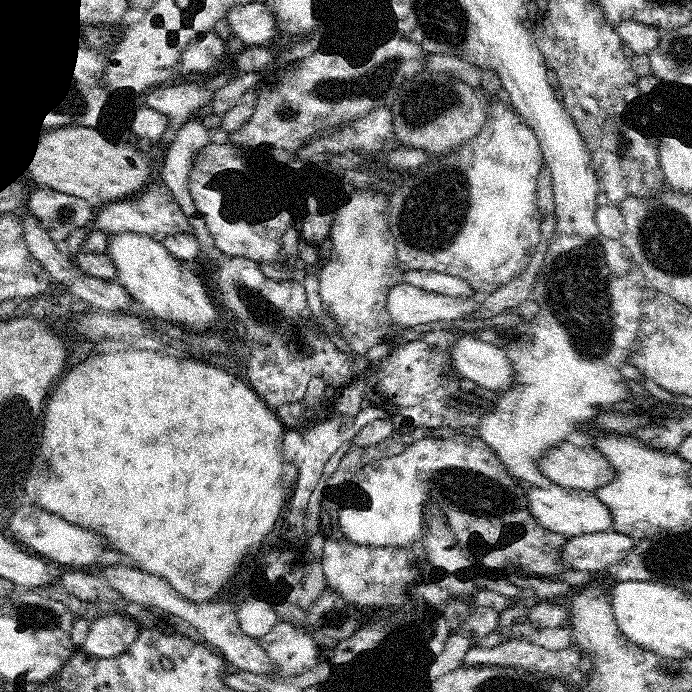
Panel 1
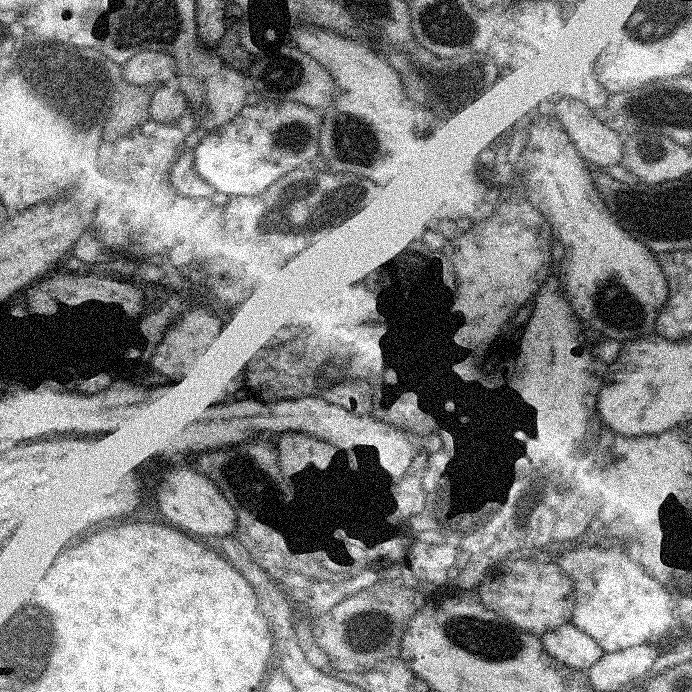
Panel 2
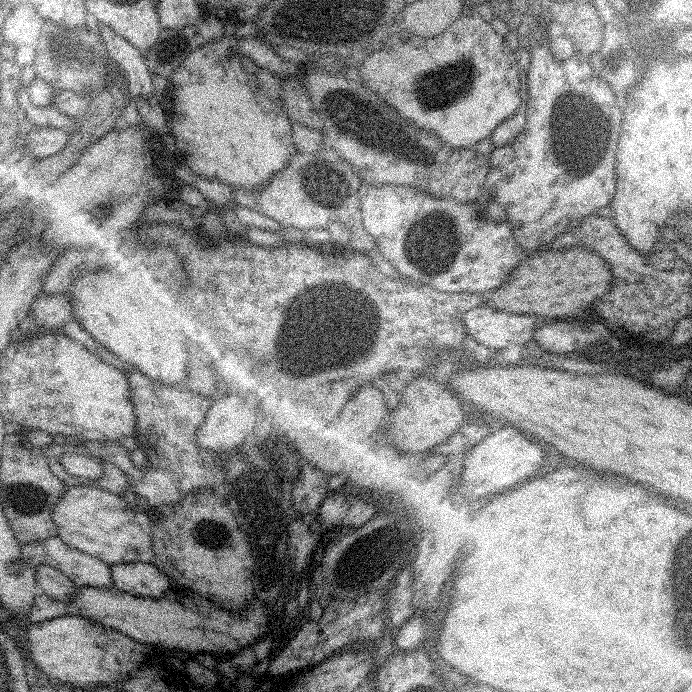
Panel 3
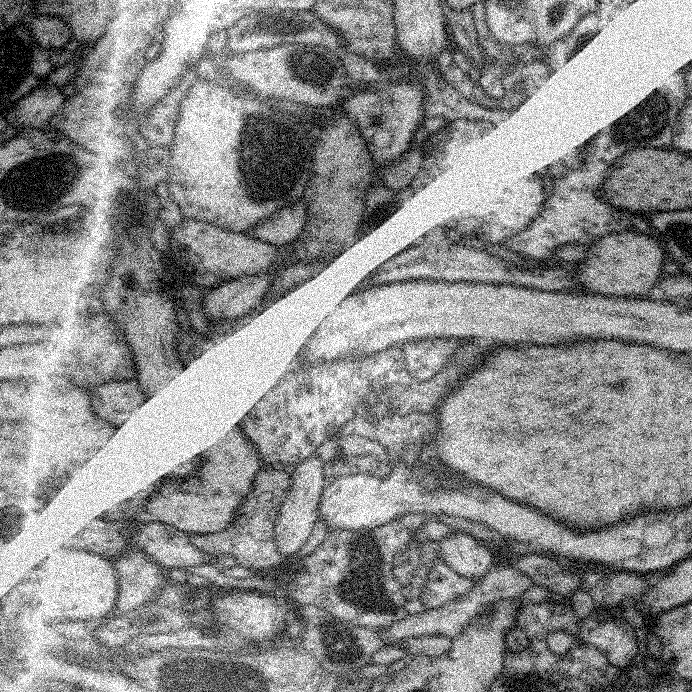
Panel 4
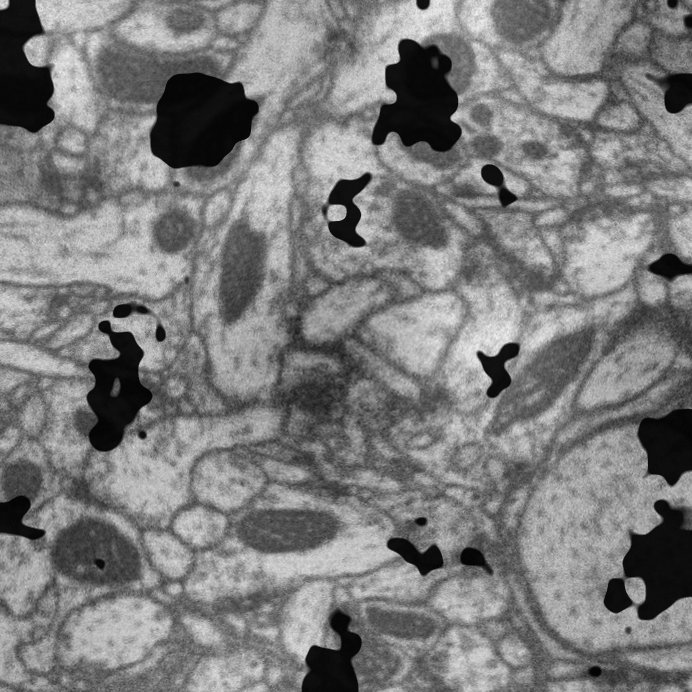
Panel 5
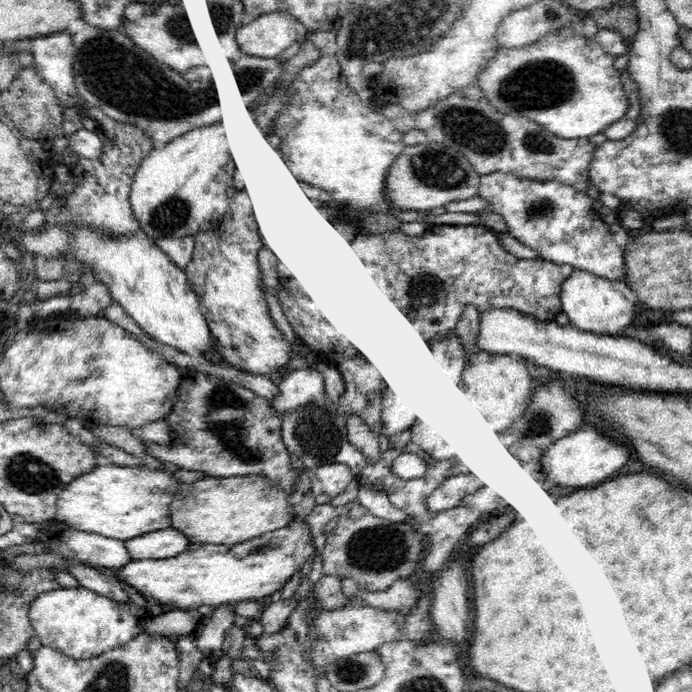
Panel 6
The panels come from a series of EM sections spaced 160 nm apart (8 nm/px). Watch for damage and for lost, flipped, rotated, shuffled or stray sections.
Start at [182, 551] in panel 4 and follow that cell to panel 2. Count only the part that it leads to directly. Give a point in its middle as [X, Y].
[613, 672]

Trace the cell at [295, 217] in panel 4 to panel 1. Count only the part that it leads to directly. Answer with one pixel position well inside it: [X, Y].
[429, 281]

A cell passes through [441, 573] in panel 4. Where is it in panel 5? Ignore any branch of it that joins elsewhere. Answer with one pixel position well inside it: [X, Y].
[465, 662]

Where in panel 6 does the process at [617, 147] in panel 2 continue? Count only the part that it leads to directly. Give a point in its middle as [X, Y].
[263, 39]

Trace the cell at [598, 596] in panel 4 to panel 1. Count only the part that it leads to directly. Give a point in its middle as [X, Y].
[86, 588]

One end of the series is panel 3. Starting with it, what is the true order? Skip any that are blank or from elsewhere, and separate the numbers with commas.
3, 6, 2, 5, 1, 4

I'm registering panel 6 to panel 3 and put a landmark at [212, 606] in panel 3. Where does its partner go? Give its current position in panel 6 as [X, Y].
[216, 555]

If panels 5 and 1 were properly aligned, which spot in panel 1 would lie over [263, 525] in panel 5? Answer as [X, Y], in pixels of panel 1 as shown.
[498, 493]

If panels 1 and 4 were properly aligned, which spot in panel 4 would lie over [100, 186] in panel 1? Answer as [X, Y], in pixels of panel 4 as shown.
[629, 206]

